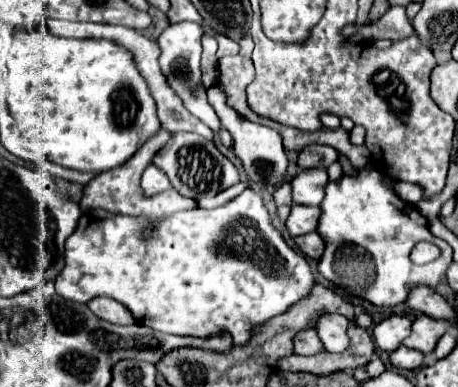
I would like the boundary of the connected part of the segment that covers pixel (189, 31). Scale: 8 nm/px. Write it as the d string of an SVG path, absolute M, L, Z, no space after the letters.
M183 21L183 23L175 23L175 25L169 25L161 37L157 39L159 47L161 47L161 59L159 59L159 65L163 69L163 73L167 75L169 79L169 85L175 89L175 93L183 99L183 105L195 115L199 117L209 129L213 129L215 133L219 133L223 127L213 111L213 107L209 105L207 101L207 93L201 85L201 67L199 67L199 61L201 61L201 37L205 35L203 27L199 23L191 23L191 21Z

